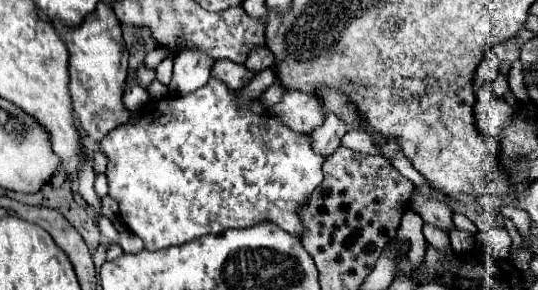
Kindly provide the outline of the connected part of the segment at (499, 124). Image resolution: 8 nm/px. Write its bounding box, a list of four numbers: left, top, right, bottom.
[474,87,514,139]

